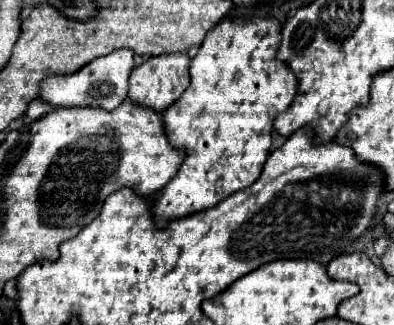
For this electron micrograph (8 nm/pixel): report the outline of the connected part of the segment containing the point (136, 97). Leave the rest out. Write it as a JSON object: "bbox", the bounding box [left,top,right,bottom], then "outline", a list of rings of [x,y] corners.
{"bbox":[128,53,190,111],"outline":[[[176,53],[176,55],[156,55],[150,57],[148,61],[144,61],[142,65],[138,65],[132,75],[130,75],[130,91],[128,97],[130,101],[144,105],[144,107],[152,107],[154,111],[164,111],[168,105],[172,105],[188,87],[190,83],[190,55],[188,53]]]}

